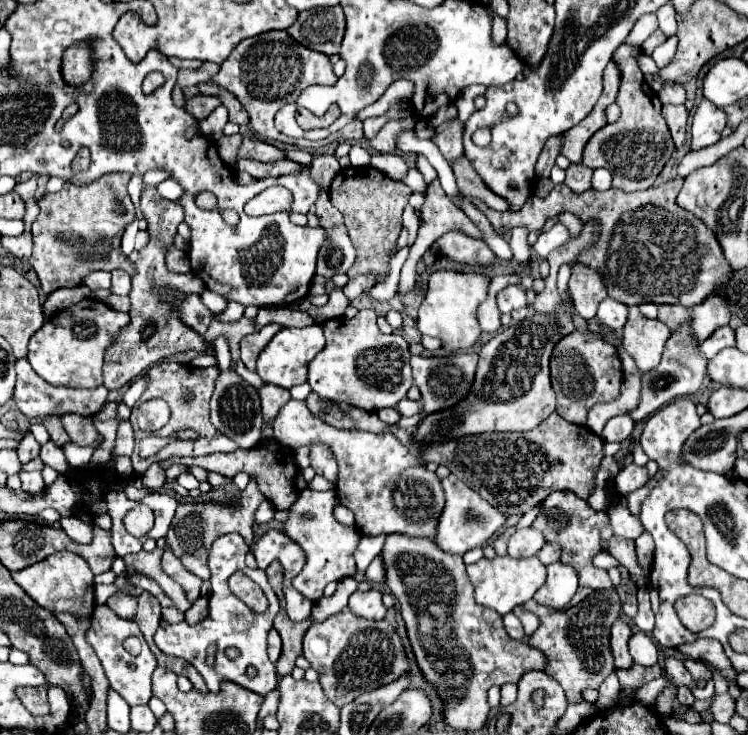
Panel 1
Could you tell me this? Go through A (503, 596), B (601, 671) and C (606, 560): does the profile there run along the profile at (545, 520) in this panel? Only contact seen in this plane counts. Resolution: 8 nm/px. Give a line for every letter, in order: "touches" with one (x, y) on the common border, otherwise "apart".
A: apart
B: touches (602, 588)
C: touches (595, 565)

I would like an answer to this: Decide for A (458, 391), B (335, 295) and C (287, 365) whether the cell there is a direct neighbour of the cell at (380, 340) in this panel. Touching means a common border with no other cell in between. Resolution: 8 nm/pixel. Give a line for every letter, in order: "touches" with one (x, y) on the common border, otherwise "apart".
A: touches (411, 370)
B: touches (335, 317)
C: touches (317, 353)

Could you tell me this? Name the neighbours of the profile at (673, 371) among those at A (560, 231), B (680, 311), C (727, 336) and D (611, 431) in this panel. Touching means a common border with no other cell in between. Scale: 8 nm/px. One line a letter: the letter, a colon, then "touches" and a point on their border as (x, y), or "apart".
A: apart
B: touches (680, 322)
C: touches (702, 351)
D: touches (631, 417)

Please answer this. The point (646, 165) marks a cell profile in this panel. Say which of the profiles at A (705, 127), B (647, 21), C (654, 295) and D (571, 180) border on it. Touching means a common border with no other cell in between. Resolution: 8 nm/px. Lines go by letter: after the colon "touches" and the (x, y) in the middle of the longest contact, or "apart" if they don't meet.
A: apart
B: touches (631, 44)
C: touches (633, 191)
D: touches (587, 167)

